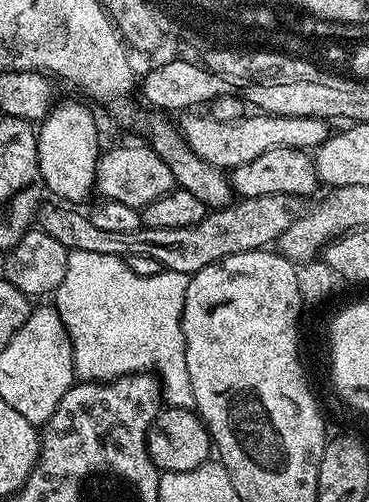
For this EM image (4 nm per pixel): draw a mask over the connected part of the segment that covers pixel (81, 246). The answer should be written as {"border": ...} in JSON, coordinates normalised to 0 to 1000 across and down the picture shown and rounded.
{"border":[[[734,386],[696,394],[650,394],[621,408],[556,424],[550,438],[523,450],[504,454],[407,454],[390,450],[377,458],[355,458],[352,462],[287,462],[276,454],[263,454],[241,438],[236,424],[220,422],[214,426],[206,420],[214,416],[184,406],[122,408],[106,420],[103,450],[106,456],[122,458],[136,470],[146,470],[146,478],[157,478],[157,486],[168,486],[187,502],[214,502],[217,506],[276,502],[287,510],[320,510],[322,514],[336,514],[352,506],[407,510],[409,516],[428,518],[428,526],[447,538],[493,542],[518,550],[612,510],[734,492],[775,462],[775,454],[786,454],[786,446],[797,446],[797,438],[813,432],[818,424],[813,402],[816,396],[799,386]]]}

